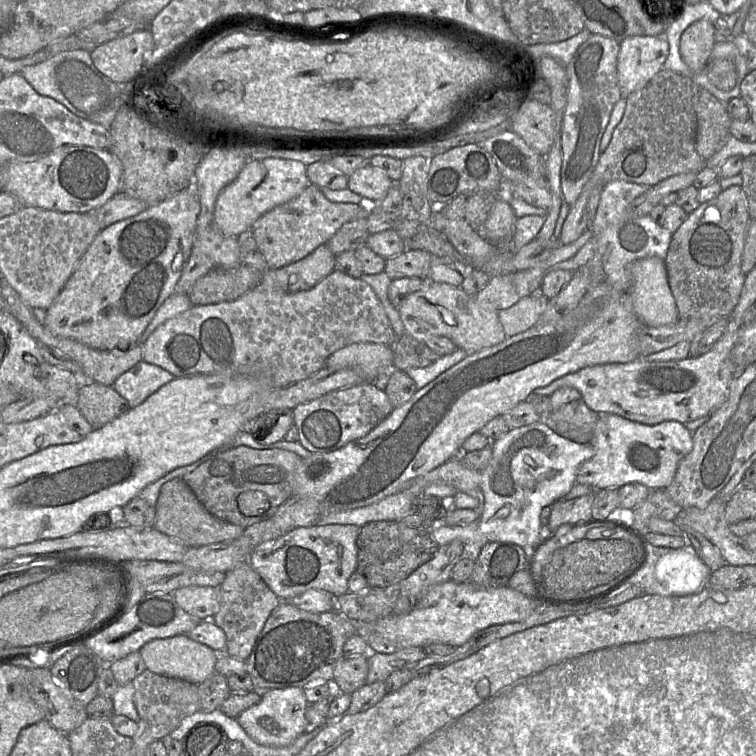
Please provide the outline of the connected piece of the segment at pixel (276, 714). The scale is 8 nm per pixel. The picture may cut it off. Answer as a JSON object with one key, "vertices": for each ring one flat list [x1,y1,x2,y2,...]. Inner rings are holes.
{"vertices":[[287,687,262,692,261,700,243,711,236,719,256,743,270,747,284,747,305,733,305,712,308,706,304,689]]}

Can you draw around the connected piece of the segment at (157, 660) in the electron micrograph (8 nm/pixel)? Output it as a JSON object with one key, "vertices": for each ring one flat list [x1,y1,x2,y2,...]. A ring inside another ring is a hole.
{"vertices":[[186,634,169,638,153,639,139,650,146,669,162,676,182,679,193,684,200,684,215,673,218,653,205,644,192,640]]}

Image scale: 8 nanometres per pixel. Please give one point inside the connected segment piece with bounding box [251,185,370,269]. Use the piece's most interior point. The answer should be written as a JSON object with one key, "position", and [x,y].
{"position":[289,232]}

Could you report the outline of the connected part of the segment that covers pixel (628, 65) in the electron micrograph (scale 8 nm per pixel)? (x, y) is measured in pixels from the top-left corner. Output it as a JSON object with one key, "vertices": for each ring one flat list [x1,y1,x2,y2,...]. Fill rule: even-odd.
{"vertices":[[631,36,619,44,617,72,625,98,663,69,669,44,664,36]]}

